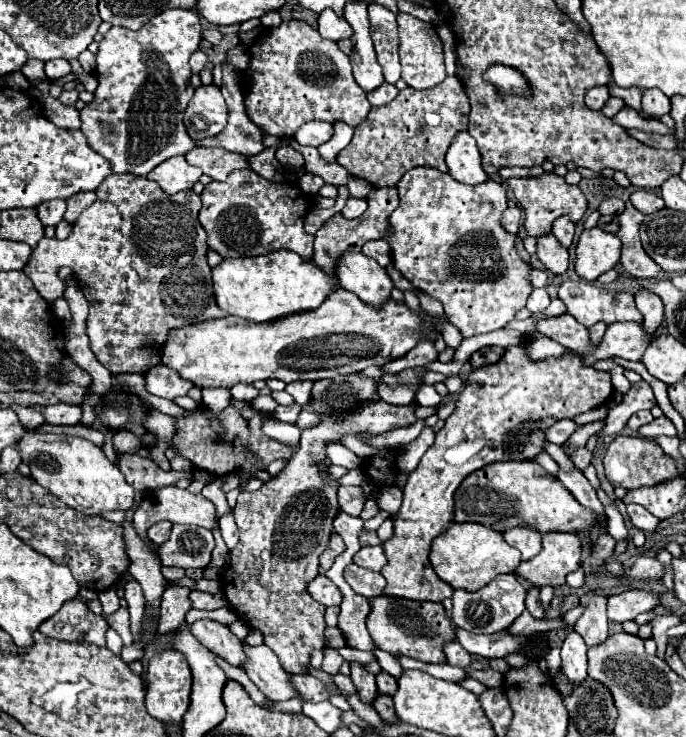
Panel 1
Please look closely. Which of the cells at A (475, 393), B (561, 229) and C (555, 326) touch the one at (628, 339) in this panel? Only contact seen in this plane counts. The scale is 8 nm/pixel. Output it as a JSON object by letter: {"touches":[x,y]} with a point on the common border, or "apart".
{"A":{"touches":[584,362]},"B":"apart","C":{"touches":[592,353]}}

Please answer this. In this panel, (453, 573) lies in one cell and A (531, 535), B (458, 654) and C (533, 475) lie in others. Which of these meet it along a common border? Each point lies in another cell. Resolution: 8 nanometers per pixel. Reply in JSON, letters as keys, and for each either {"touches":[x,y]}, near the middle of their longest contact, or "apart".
{"A":{"touches":[512,546]},"B":"apart","C":{"touches":[480,524]}}

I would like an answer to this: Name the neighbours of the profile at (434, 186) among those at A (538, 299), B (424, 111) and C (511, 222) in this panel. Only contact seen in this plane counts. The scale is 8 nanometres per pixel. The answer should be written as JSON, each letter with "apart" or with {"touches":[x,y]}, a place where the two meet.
{"A":{"touches":[528,297]},"B":{"touches":[419,166]},"C":{"touches":[504,226]}}

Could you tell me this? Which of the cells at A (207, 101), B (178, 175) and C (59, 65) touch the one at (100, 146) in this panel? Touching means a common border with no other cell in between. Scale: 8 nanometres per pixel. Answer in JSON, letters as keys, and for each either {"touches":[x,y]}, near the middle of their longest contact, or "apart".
{"A":{"touches":[183,119]},"B":{"touches":[164,160]},"C":"apart"}

